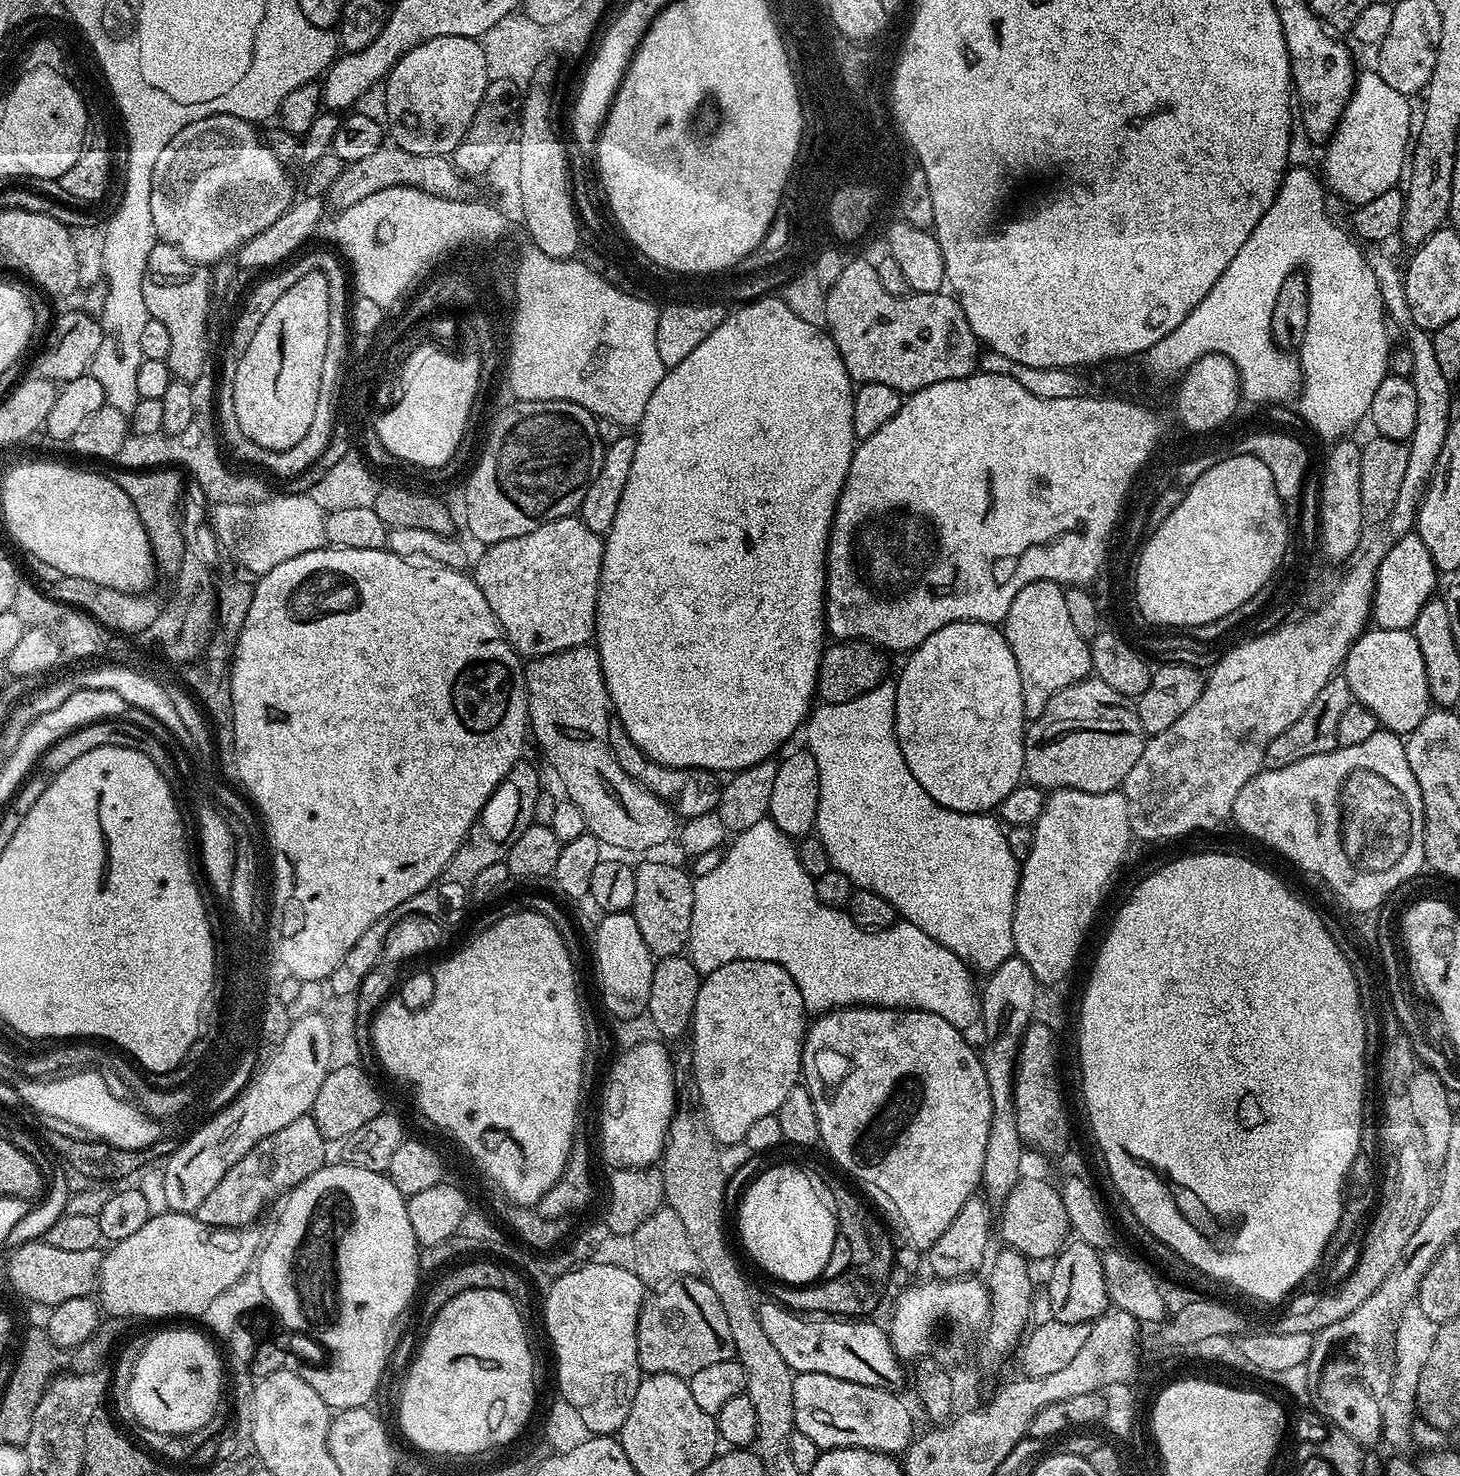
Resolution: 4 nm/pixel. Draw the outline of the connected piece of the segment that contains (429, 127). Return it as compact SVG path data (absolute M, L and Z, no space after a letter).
M433 36L396 61L384 80L386 126L393 145L419 156L451 155L465 136L488 88L488 67L477 39Z

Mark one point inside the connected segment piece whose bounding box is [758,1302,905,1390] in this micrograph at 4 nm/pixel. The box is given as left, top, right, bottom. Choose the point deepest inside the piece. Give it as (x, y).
(856, 1352)

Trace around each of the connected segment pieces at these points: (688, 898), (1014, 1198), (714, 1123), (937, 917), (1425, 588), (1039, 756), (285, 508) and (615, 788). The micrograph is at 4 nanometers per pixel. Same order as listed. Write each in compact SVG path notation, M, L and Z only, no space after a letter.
M648 860L635 869L634 902L630 911L653 957L679 956L688 947L690 918L694 914L694 880L685 869L684 872L660 860Z
M1021 1179L1010 1190L999 1212L1000 1236L1008 1243L1005 1245L1013 1252L1021 1252L1029 1261L1052 1260L1069 1239L1066 1207L1055 1183L1052 1185L1044 1180Z
M761 960L726 962L726 966L718 966L718 970L707 973L701 979L690 1029L690 1037L692 1036L692 1072L696 1075L696 1088L700 1091L699 1107L704 1113L708 1128L712 1132L712 1137L715 1138L717 1145L735 1146L743 1144L746 1138L746 1130L750 1130L750 1125L758 1122L758 1118L775 1116L776 1111L782 1106L783 1100L786 1099L786 1094L790 1094L790 1090L797 1087L802 1076L802 1061L804 1059L804 1038L806 1035L804 1016L806 1017L806 1009L802 1002L802 994L794 982L794 978L790 978L788 971L774 962L762 962Z
M881 682L876 688L871 688L866 694L862 694L850 702L821 703L819 707L811 709L806 721L806 732L808 728L806 748L807 751L814 754L814 762L818 762L820 771L818 814L814 832L819 837L822 846L825 847L826 854L829 855L831 867L837 872L846 874L846 878L850 878L856 888L865 888L874 894L882 894L882 898L886 898L886 902L893 904L897 913L907 923L918 926L918 930L926 930L926 934L930 934L930 938L942 942L942 946L946 946L954 954L958 954L958 958L962 958L965 964L971 966L977 973L980 971L981 974L987 974L998 966L1002 966L1002 962L1006 962L1016 951L1012 937L1012 919L1016 909L1016 887L1020 885L1020 868L1016 855L1010 850L1001 821L992 814L955 812L934 802L934 798L930 798L930 794L926 794L926 790L922 790L918 778L914 778L914 774L910 774L910 766L906 766L906 758L898 746L895 683Z
M1415 534L1402 536L1391 541L1388 553L1385 551L1380 557L1380 565L1376 571L1376 589L1372 595L1371 619L1375 627L1386 630L1411 629L1418 618L1418 610L1426 606L1428 600L1433 599L1436 588L1438 569L1430 558L1430 550L1422 542L1422 538Z
M1095 678L1079 680L1074 686L1066 686L1066 690L1058 690L1058 694L1054 694L1054 698L1046 702L1046 710L1042 710L1040 717L1027 725L1024 733L1024 776L1027 783L1035 784L1037 788L1052 790L1052 782L1076 782L1080 786L1086 786L1086 792L1090 794L1117 791L1126 778L1126 768L1133 768L1134 758L1137 756L1132 756L1132 760L1114 760L1114 770L1074 770L1074 766L1064 768L1062 762L1050 760L1050 750L1034 750L1038 744L1052 740L1062 730L1078 728L1088 722L1092 722L1094 726L1098 722L1098 728L1118 728L1118 722L1120 722L1120 730L1126 728L1128 732L1132 732L1130 748L1136 746L1134 748L1136 754L1144 749L1146 733L1142 730L1142 722L1138 718L1135 707L1130 703L1129 697L1118 694L1118 690L1106 686L1106 682L1101 680Z
M275 494L264 502L255 502L250 508L235 507L236 512L232 512L232 516L240 516L240 524L232 524L232 528L228 528L228 520L224 520L224 516L229 515L229 509L225 507L220 508L220 512L210 512L210 522L221 546L229 548L248 572L263 574L274 570L274 566L290 558L298 558L298 554L325 547L328 539L324 529L326 512L308 494Z
M591 643L579 644L576 648L567 648L561 652L555 652L549 656L537 656L527 661L524 670L524 685L528 691L528 722L530 725L531 735L536 735L536 740L540 743L540 748L544 751L546 759L552 763L552 768L556 771L558 779L564 783L563 795L567 799L574 802L574 806L578 806L578 810L582 810L582 814L586 818L586 826L588 831L593 836L600 839L601 844L608 844L610 846L620 846L625 850L630 850L632 853L641 854L647 848L656 848L659 844L664 844L668 839L673 839L674 828L672 832L672 820L674 821L674 813L668 805L657 798L654 794L650 794L650 790L641 788L640 784L634 779L630 778L630 774L626 774L626 770L622 770L622 766L618 766L618 762L614 762L614 754L610 750L610 742L608 741L608 721L610 719L610 701L608 699L608 691L606 690L606 682L602 674L602 662L600 655L596 653L595 647Z

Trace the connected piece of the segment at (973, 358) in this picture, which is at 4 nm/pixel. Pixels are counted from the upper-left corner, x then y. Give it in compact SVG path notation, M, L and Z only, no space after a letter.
M849 259L838 280L827 285L826 292L828 297L824 300L823 323L834 346L838 346L838 354L842 354L842 362L853 381L860 384L890 386L895 392L911 394L934 386L938 382L961 380L977 371L982 348L970 322L966 322L966 314L956 301L955 295L944 290L912 292L907 296L890 294L882 290L875 263L871 259L869 261Z

